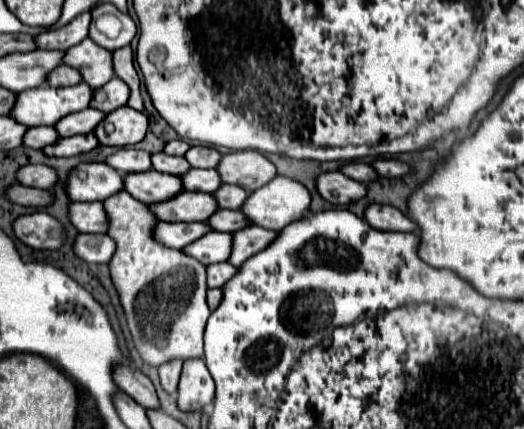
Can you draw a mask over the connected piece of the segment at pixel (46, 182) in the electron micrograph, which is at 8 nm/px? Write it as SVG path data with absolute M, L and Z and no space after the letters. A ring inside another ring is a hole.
M25 165L19 169L17 179L27 187L39 187L39 189L51 189L59 181L57 171L47 165Z

